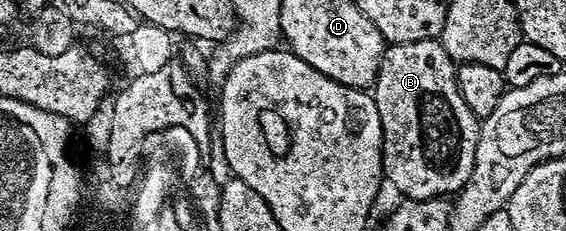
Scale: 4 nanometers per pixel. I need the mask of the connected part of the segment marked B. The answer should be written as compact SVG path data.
M439 40L389 44L385 48L376 76L374 96L378 119L382 123L383 176L394 183L394 187L398 187L401 198L421 201L455 195L470 179L470 171L474 171L474 151L478 151L480 121L474 111L466 107L462 91L458 91L457 68L457 62L453 61Z

